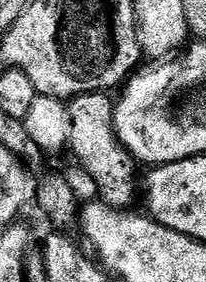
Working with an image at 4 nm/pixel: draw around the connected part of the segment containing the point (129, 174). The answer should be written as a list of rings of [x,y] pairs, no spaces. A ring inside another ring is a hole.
[[[106,92],[85,93],[72,97],[69,101],[71,110],[71,140],[69,149],[79,156],[83,169],[95,180],[95,185],[103,189],[101,200],[114,209],[127,209],[135,201],[135,192],[141,189],[140,182],[135,182],[137,162],[131,152],[119,141],[115,133],[115,106]]]

